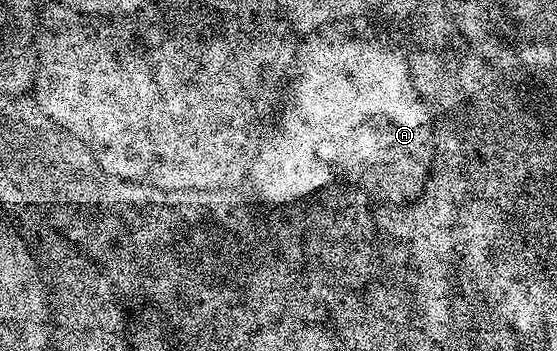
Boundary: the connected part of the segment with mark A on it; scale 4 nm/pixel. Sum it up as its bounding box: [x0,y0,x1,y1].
[249,17,436,209]

